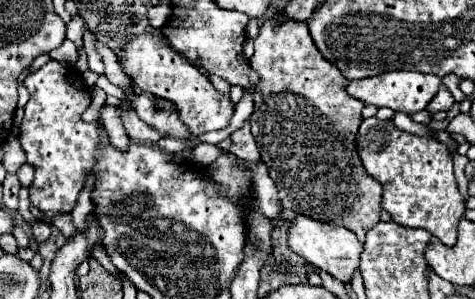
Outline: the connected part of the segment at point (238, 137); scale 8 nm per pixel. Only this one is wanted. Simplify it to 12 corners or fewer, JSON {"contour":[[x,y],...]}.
{"contour":[[249,121],[233,135],[229,149],[239,159],[259,165],[261,155]]}

